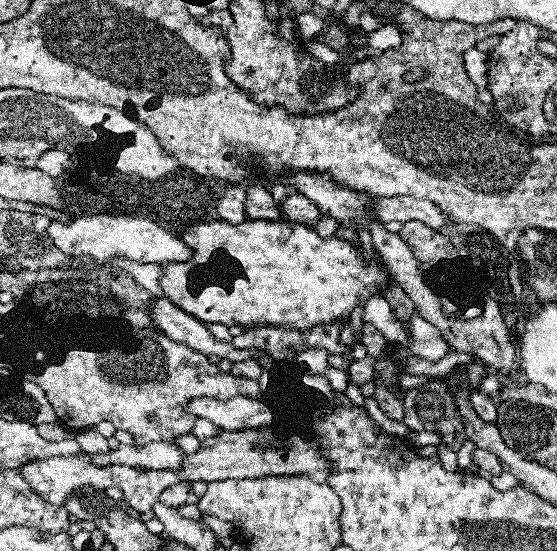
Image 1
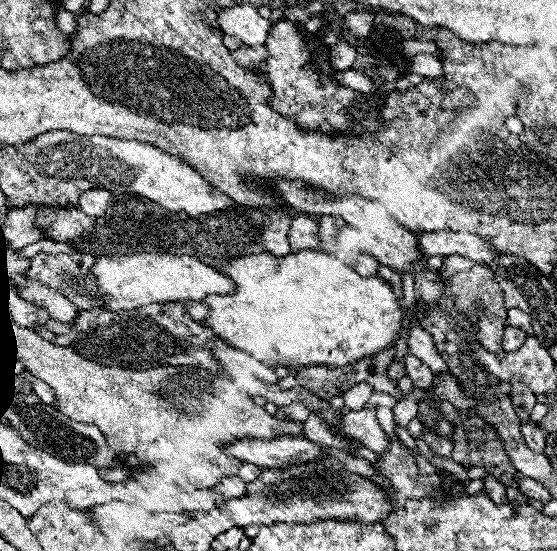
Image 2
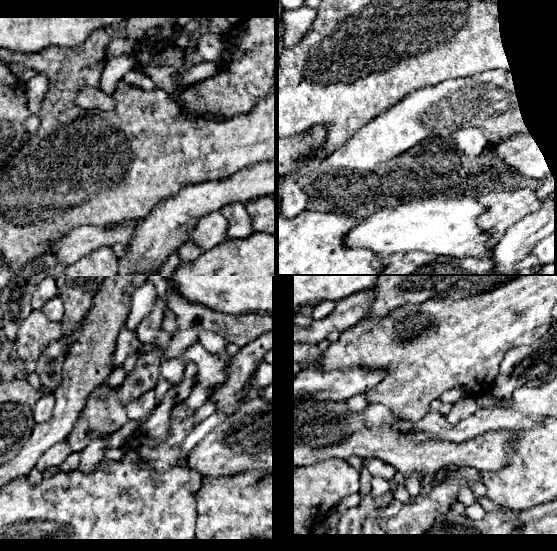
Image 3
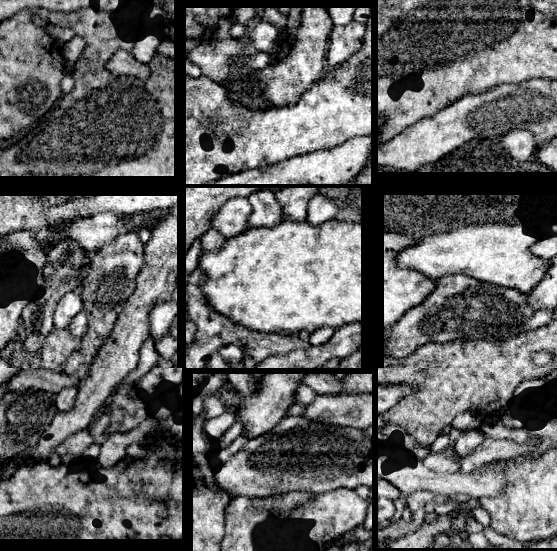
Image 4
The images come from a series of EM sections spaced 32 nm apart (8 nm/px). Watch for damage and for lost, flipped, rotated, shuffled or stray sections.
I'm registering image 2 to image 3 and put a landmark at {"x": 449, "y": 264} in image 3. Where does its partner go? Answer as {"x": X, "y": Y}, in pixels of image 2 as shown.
{"x": 126, "y": 320}

